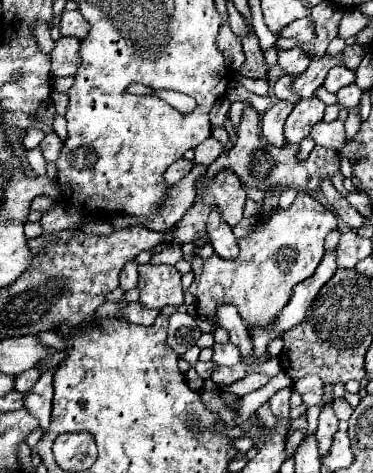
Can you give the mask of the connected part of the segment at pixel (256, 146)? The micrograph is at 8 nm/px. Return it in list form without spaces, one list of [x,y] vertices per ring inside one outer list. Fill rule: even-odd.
[[[246,107],[242,113],[242,123],[238,125],[238,143],[224,155],[220,155],[212,167],[228,167],[232,171],[236,171],[236,175],[240,177],[240,181],[250,187],[250,189],[262,189],[262,191],[270,191],[276,187],[292,187],[296,191],[306,191],[306,193],[320,193],[320,181],[324,179],[332,179],[334,173],[340,171],[340,157],[334,149],[326,149],[326,147],[316,147],[308,159],[298,159],[298,149],[300,145],[282,145],[282,147],[274,147],[270,143],[266,143],[260,135],[260,127],[256,121],[256,109],[254,107]]]

